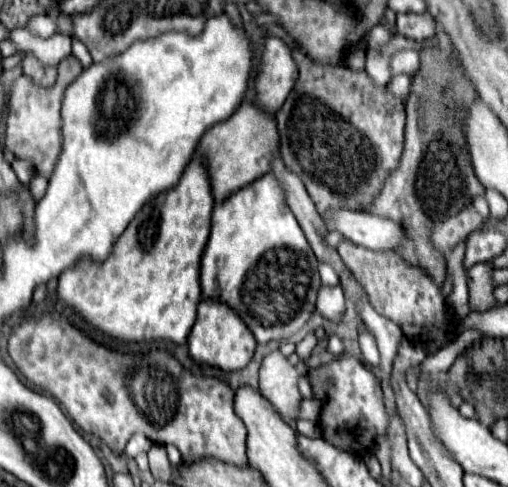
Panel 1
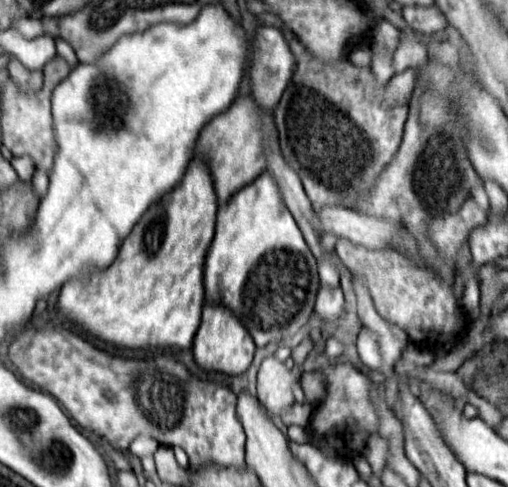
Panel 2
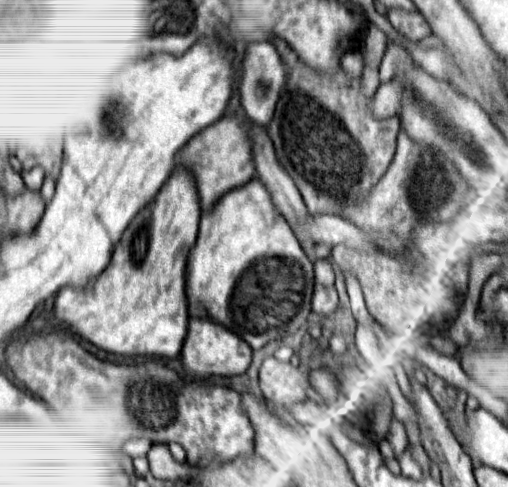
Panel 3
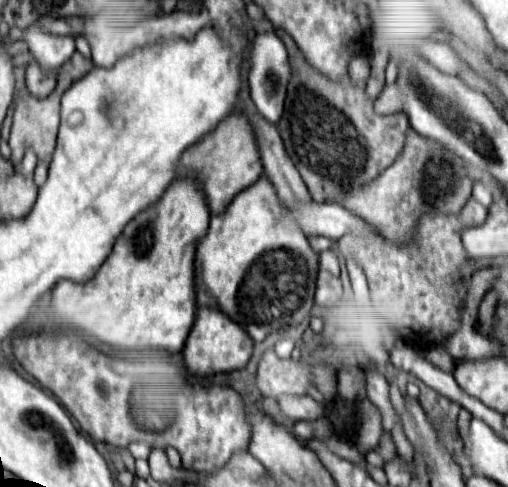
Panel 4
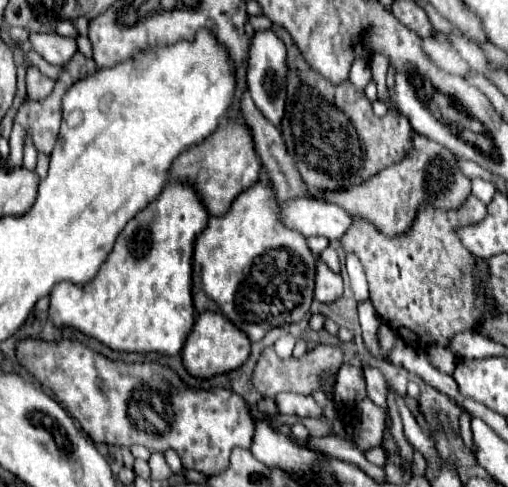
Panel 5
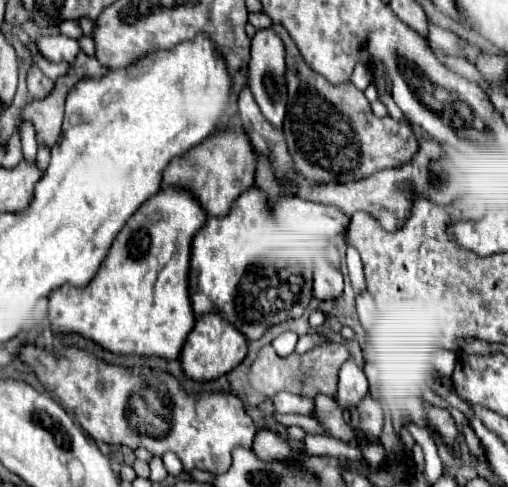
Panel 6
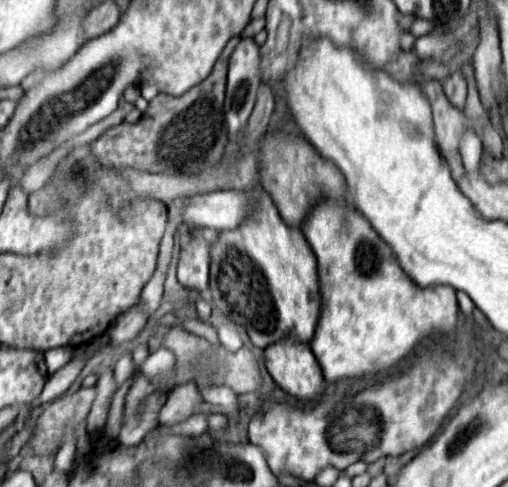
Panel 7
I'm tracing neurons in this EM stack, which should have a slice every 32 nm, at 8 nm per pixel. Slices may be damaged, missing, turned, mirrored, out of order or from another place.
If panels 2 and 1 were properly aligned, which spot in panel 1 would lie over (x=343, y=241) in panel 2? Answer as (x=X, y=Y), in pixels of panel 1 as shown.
(x=345, y=240)

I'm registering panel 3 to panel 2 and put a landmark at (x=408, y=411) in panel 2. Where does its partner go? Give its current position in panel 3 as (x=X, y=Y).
(x=418, y=397)

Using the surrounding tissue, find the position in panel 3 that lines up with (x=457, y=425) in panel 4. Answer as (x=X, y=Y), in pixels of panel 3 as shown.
(x=465, y=415)

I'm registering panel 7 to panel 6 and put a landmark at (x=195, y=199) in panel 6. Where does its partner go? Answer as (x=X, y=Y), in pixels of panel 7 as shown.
(x=310, y=205)

